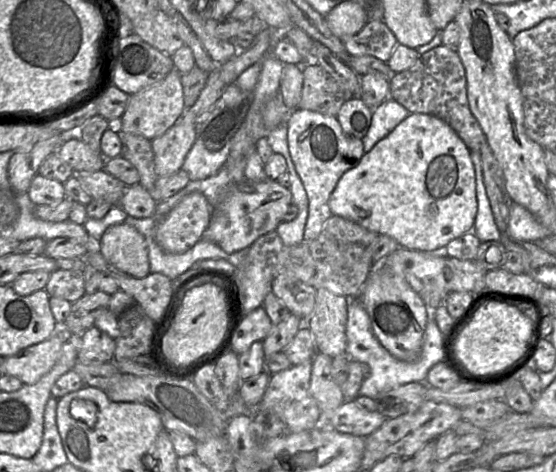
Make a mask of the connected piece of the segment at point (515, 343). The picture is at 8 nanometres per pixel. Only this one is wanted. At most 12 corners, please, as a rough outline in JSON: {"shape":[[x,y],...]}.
{"shape":[[485,303],[453,354],[474,374],[497,374],[523,355],[532,320]]}

